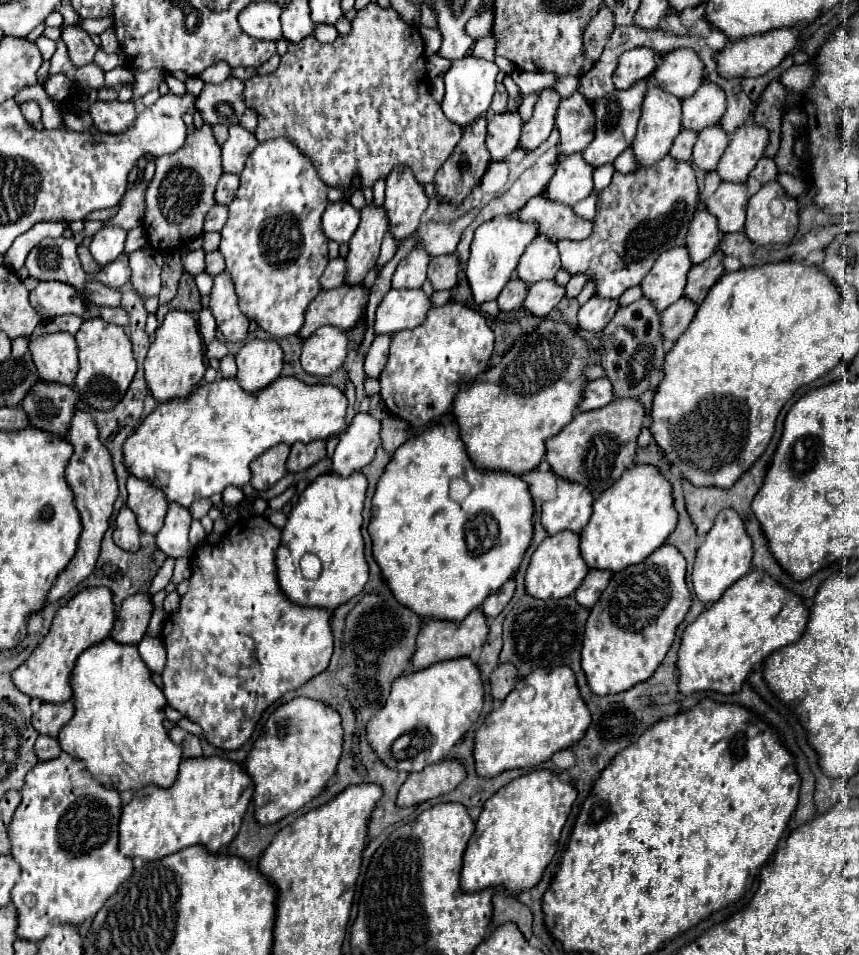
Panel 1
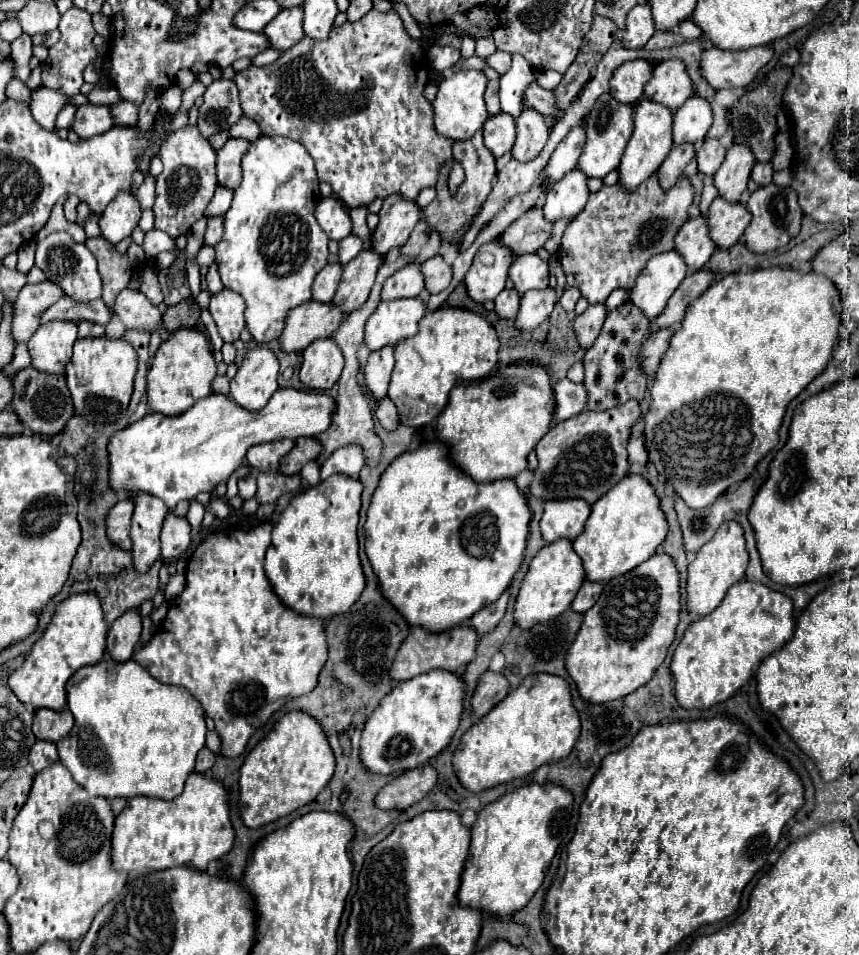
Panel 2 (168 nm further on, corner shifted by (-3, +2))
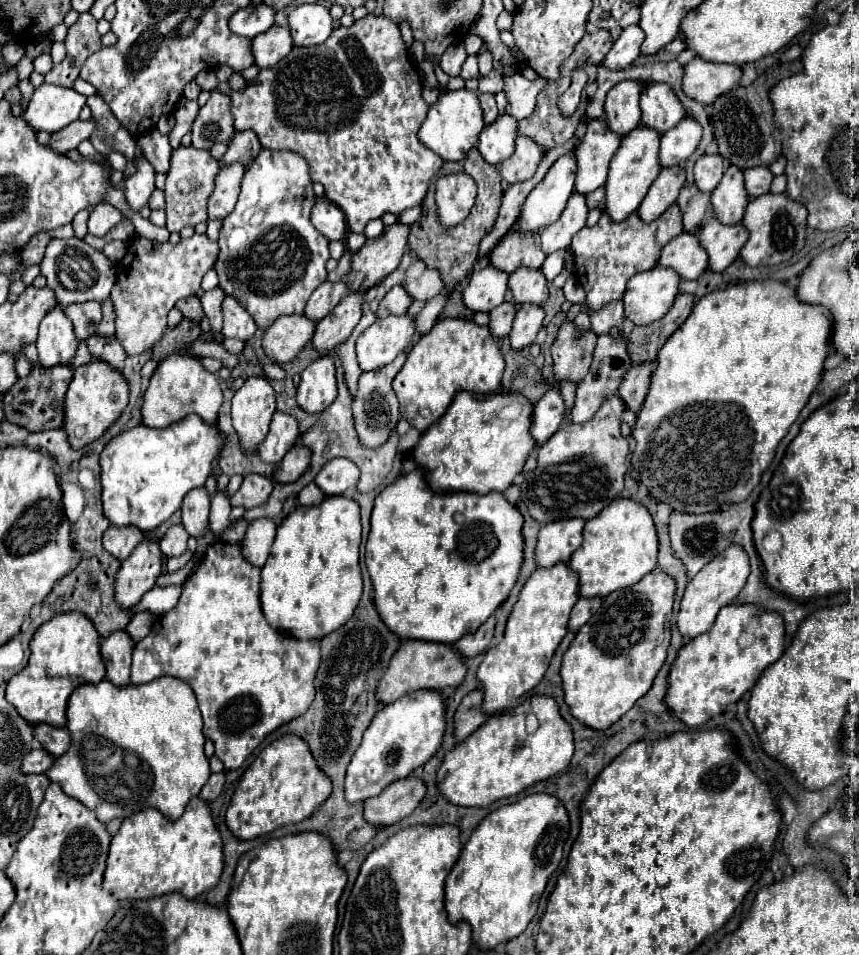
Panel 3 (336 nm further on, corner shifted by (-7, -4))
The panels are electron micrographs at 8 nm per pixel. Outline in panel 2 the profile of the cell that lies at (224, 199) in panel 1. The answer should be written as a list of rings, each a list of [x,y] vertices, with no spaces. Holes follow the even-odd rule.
[[[218,186],[218,188],[216,188],[214,198],[212,198],[212,200],[210,200],[210,204],[206,206],[204,216],[206,216],[206,218],[212,218],[212,216],[222,216],[222,214],[228,210],[230,202],[232,202],[232,194],[234,194],[232,190]]]

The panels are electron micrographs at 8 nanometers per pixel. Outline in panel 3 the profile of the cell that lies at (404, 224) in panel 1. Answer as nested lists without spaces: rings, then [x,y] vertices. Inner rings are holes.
[[[396,222],[394,226],[386,226],[378,238],[366,240],[366,244],[354,254],[354,262],[346,278],[348,288],[368,290],[394,272],[408,248],[408,232],[408,224]]]

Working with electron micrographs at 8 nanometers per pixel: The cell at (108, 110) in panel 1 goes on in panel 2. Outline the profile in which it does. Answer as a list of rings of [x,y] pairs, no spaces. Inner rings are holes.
[[[84,104],[76,110],[72,130],[80,138],[92,138],[96,134],[104,134],[114,126],[110,106],[96,106],[96,104]]]

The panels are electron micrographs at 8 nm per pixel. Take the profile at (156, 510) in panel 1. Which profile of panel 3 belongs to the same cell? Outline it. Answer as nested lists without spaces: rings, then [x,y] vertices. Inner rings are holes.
[[[144,534],[144,540],[120,566],[120,572],[116,576],[116,602],[124,608],[132,608],[134,604],[138,604],[140,598],[150,588],[154,588],[160,572],[160,538],[150,538],[150,534]]]

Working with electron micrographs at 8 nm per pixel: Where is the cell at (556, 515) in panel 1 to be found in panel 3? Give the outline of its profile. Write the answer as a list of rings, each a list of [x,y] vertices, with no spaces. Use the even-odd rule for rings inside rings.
[[[556,520],[556,524],[544,524],[538,534],[536,560],[538,566],[552,566],[556,562],[568,562],[572,552],[582,544],[584,520]]]

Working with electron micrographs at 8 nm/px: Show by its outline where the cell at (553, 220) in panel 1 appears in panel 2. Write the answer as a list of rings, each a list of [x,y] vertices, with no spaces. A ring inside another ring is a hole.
[[[528,210],[520,220],[512,222],[500,236],[500,244],[510,248],[512,254],[536,254],[550,238],[552,222],[542,216],[542,210]]]

